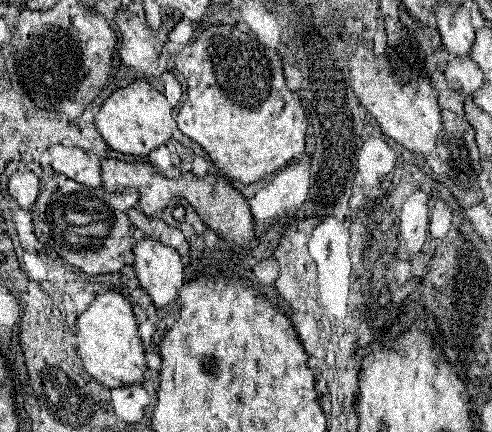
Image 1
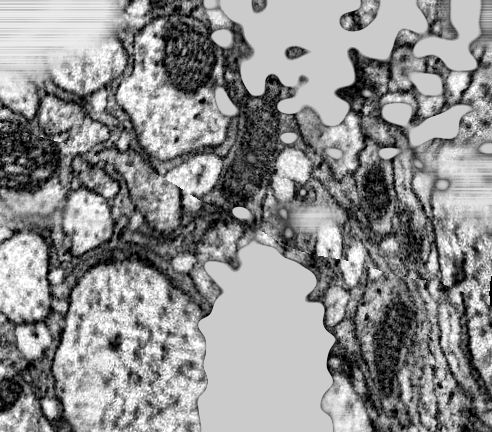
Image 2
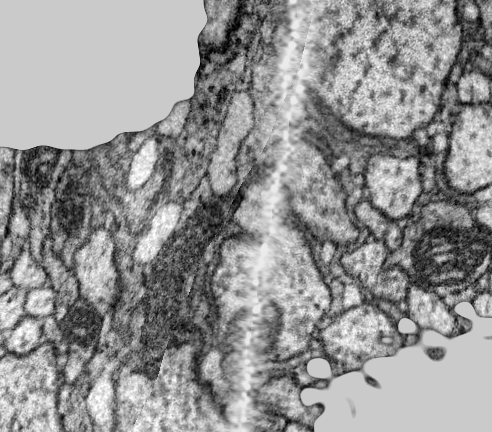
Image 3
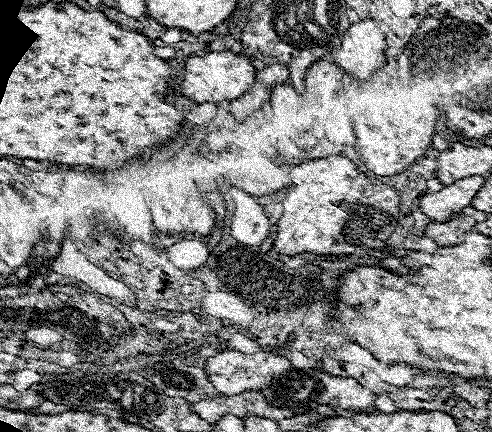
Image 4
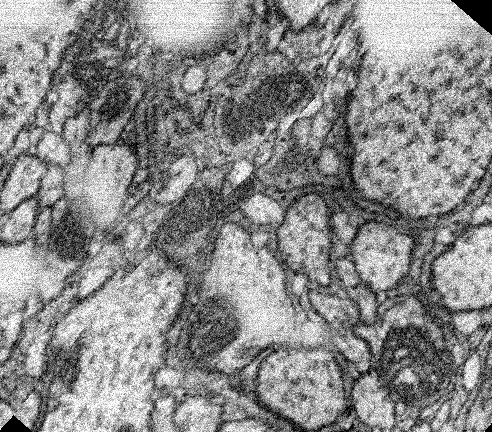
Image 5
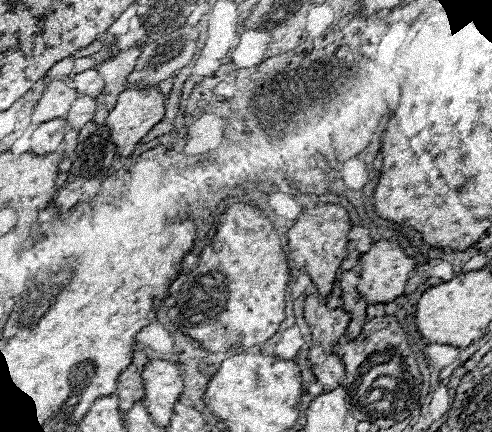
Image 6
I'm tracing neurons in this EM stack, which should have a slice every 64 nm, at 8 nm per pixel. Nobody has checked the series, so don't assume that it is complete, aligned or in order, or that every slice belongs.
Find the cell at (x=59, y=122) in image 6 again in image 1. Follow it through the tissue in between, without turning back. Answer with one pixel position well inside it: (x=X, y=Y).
(x=453, y=21)

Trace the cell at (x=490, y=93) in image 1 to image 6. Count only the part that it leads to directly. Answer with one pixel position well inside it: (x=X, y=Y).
(x=89, y=82)

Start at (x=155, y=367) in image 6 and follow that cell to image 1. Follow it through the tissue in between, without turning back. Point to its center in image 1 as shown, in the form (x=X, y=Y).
(x=191, y=1)

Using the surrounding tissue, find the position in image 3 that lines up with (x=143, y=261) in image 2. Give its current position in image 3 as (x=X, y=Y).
(x=338, y=129)

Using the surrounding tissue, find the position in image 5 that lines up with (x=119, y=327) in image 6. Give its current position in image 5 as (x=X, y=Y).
(x=143, y=376)

